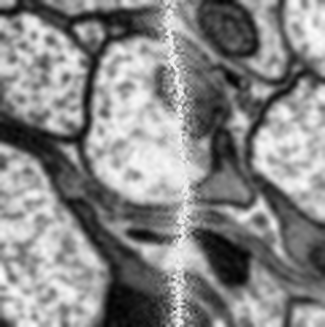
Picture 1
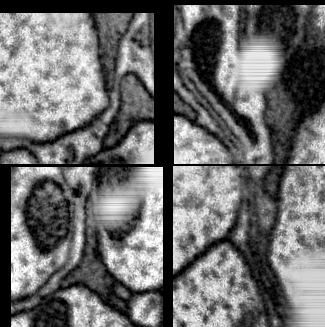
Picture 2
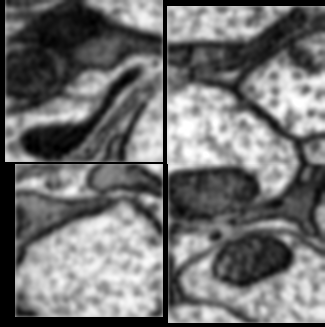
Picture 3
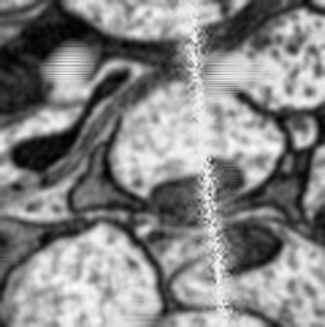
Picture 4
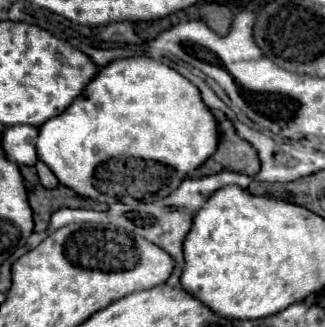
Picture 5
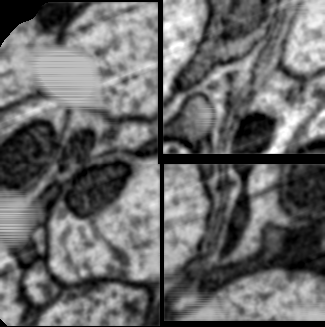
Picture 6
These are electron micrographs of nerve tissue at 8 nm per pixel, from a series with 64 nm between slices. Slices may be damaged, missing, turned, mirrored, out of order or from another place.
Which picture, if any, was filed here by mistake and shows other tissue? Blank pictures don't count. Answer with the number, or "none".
none

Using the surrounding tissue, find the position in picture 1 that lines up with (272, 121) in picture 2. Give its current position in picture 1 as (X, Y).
(122, 254)

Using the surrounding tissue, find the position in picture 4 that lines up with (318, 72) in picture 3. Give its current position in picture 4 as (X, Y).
(292, 50)

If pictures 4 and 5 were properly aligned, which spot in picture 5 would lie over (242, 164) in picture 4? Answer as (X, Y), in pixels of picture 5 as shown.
(88, 166)

